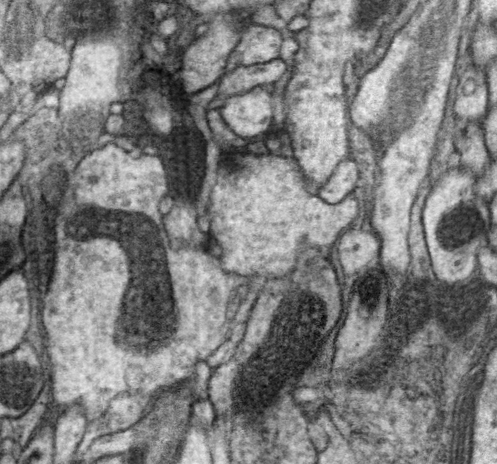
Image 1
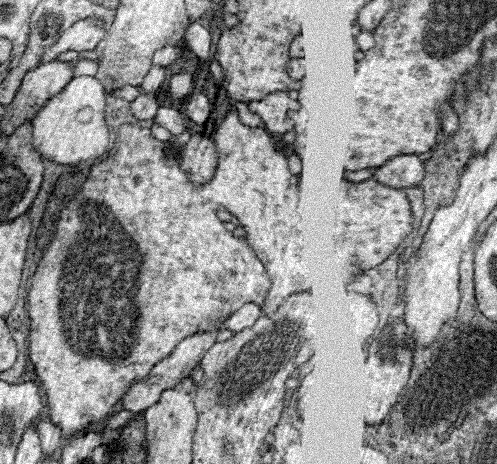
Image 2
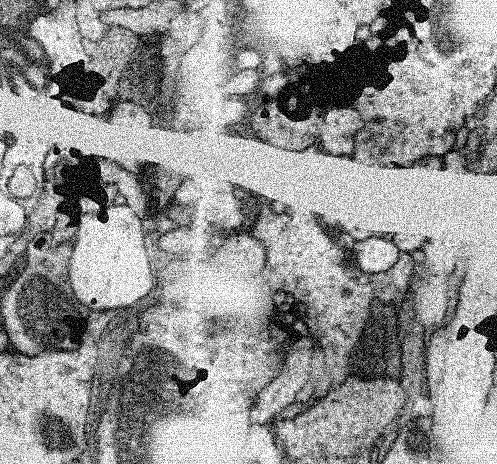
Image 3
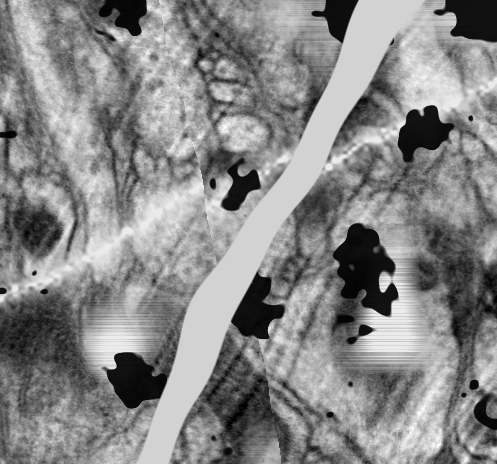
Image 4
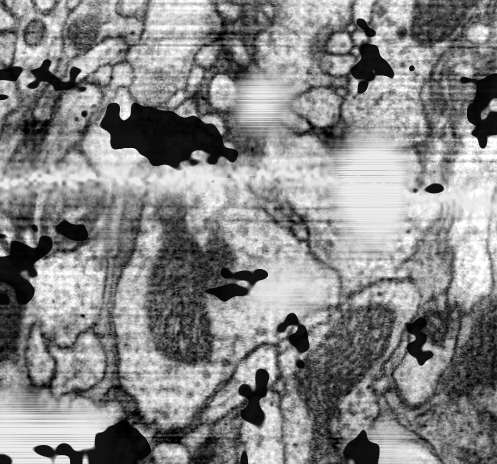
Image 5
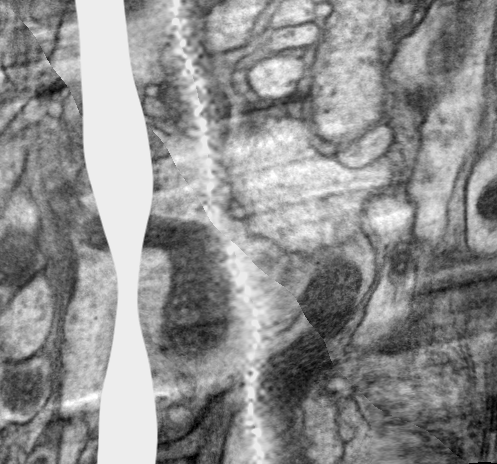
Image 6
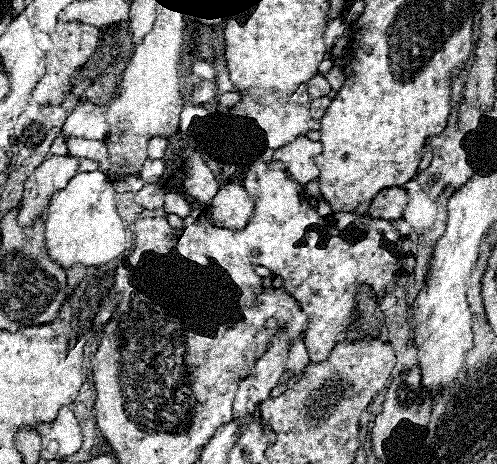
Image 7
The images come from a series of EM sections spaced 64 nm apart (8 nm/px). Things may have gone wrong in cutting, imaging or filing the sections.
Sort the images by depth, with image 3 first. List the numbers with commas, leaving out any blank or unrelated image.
3, 7, 2, 5, 4, 6, 1

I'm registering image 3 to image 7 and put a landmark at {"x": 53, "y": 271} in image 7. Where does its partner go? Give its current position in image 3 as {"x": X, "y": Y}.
{"x": 77, "y": 304}

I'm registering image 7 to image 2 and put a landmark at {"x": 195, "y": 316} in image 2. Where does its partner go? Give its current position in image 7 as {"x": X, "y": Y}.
{"x": 241, "y": 373}

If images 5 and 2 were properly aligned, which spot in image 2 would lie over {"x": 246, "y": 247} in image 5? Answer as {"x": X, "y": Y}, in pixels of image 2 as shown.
{"x": 179, "y": 244}

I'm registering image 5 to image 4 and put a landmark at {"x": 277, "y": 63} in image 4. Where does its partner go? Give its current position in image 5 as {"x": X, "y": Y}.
{"x": 290, "y": 32}

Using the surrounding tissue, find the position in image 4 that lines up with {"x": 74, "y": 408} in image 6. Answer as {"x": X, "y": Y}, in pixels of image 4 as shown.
{"x": 429, "y": 442}

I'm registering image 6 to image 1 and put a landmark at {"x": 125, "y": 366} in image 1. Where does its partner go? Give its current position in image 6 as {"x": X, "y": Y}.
{"x": 177, "y": 374}

